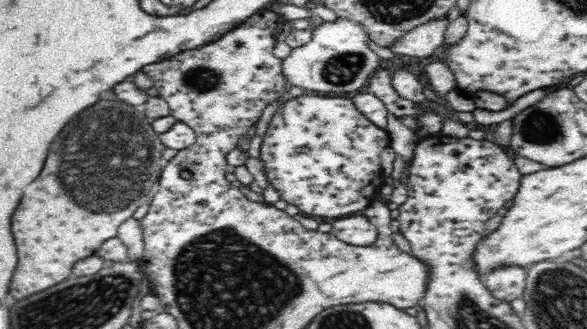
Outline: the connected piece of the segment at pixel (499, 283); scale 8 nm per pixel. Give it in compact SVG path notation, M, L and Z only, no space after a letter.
M497 266L481 276L495 298L509 302L522 298L526 278L527 270L523 266Z

